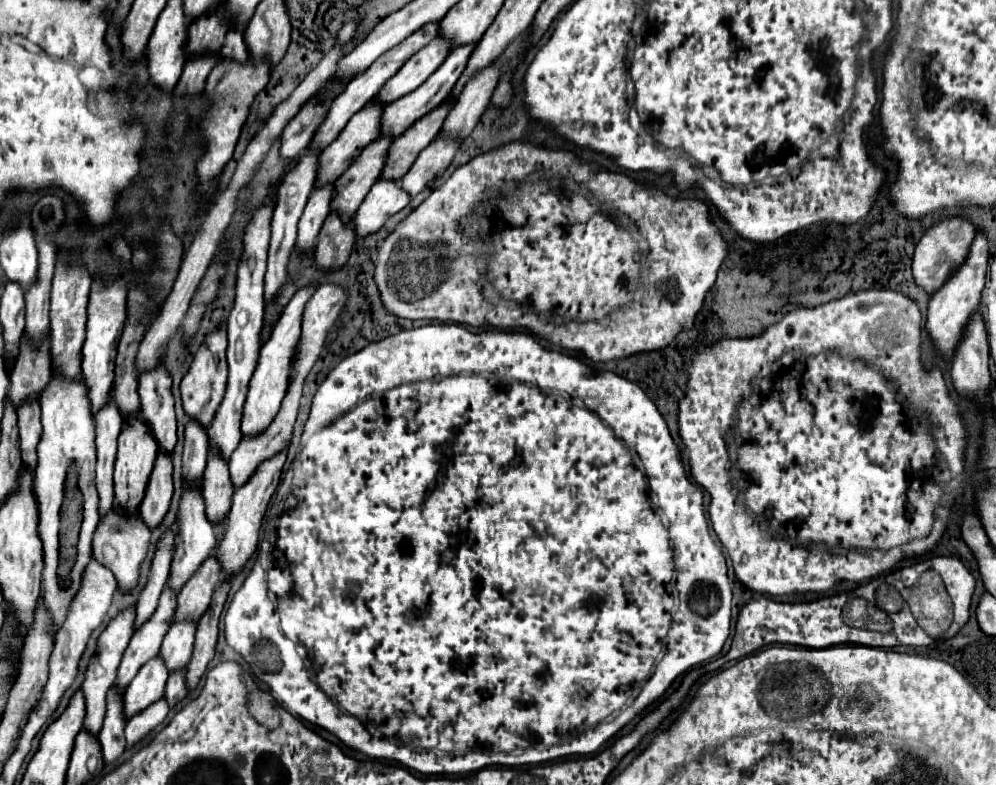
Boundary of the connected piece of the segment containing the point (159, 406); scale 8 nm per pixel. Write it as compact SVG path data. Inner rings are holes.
M162 364L160 370L144 374L144 378L140 378L138 382L144 424L148 426L158 448L166 454L172 454L176 446L176 414L170 386L172 380Z

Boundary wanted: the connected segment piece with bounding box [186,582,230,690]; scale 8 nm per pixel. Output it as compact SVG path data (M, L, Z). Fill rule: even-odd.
M230 582L228 586L216 586L214 590L214 596L212 596L212 606L208 608L208 614L204 614L204 618L200 620L200 626L196 628L196 644L194 644L194 654L192 654L192 660L188 664L188 670L186 670L186 688L188 690L194 690L202 678L202 674L206 672L208 668L208 662L214 658L214 648L216 648L216 636L218 636L218 618L220 618L220 612L224 608L224 602L226 602L226 596L228 596L228 590L230 590Z

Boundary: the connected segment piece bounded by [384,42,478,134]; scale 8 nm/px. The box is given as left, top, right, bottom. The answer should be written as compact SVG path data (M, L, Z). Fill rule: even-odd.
M474 42L474 44L462 44L462 46L458 46L456 50L452 50L452 52L448 54L448 58L444 60L444 64L442 64L422 86L418 86L418 88L416 88L414 92L410 92L410 94L402 96L400 100L388 104L388 114L384 114L384 126L396 126L396 130L400 130L400 134L402 134L402 132L406 130L406 126L410 126L410 122L416 122L416 118L422 118L424 114L428 114L428 110L432 110L432 108L436 108L440 102L444 102L444 98L450 96L452 86L456 84L456 80L458 80L460 74L464 72L466 62L468 62L468 58L470 58L470 54L474 52L476 46L478 46L476 42Z

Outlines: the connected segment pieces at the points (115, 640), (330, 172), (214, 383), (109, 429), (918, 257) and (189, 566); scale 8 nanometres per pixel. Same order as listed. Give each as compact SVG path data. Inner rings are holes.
M134 608L124 610L122 614L118 614L108 626L106 630L100 634L98 638L98 650L92 656L88 670L86 670L86 680L82 684L82 694L84 694L84 704L86 704L86 718L84 718L84 730L90 736L98 736L102 722L104 722L104 714L106 714L106 692L112 686L112 678L116 678L116 666L120 664L120 658L130 642L134 634Z
M378 100L366 104L350 118L338 138L324 148L324 158L320 158L320 182L324 182L324 178L338 178L350 166L352 158L360 154L360 146L368 146L372 138L380 136L384 106L386 104Z
M220 326L218 332L212 332L204 340L204 344L200 346L200 350L194 356L190 370L186 372L186 376L180 382L180 396L182 396L184 414L188 418L196 420L198 424L202 424L204 428L208 428L210 422L214 420L214 414L216 414L216 410L224 398L224 392L226 392L228 364L224 358L224 346L226 346L226 326Z
M112 400L102 408L102 412L98 412L96 418L96 454L98 454L98 462L96 462L96 490L100 496L100 516L104 518L110 508L112 508L112 490L114 490L114 482L112 482L112 474L114 474L114 462L116 462L116 442L122 430L122 422L116 414L116 410L112 410Z
M958 216L958 218L946 218L936 222L934 226L930 226L924 236L920 238L920 242L916 244L916 252L914 252L914 262L912 262L912 274L916 278L916 284L922 286L928 294L934 294L946 280L946 276L960 266L960 262L964 262L966 254L968 254L968 246L972 244L972 238L976 234L976 228L970 220Z
M184 490L180 500L180 510L178 510L178 522L180 522L180 534L176 538L176 548L174 548L174 556L170 564L170 576L166 582L174 594L182 590L182 586L194 576L200 564L212 556L212 550L216 548L214 526L208 522L208 518L204 518L204 502L200 494L188 494L188 490Z

